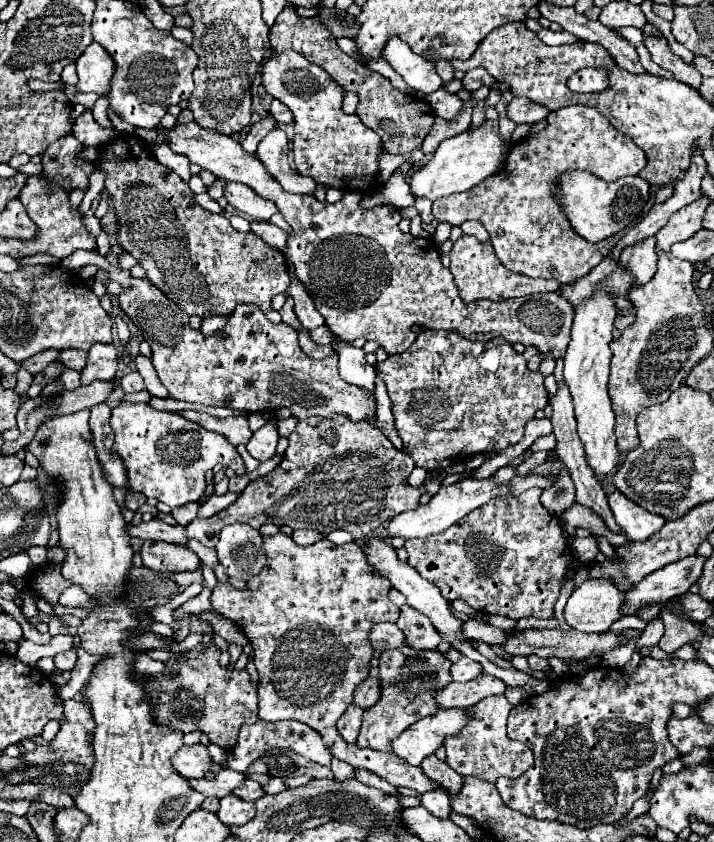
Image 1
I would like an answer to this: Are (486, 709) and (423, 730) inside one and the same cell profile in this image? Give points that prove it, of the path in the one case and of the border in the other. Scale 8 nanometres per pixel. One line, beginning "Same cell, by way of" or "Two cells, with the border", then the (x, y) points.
Two cells, with the border (444, 746), (445, 740), (449, 739), (449, 736), (460, 735), (472, 723), (473, 711), (471, 708)

